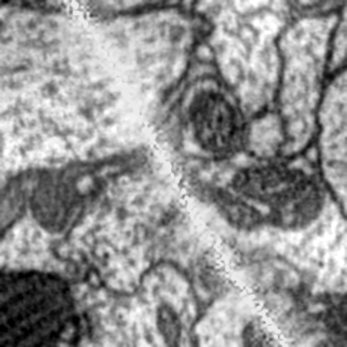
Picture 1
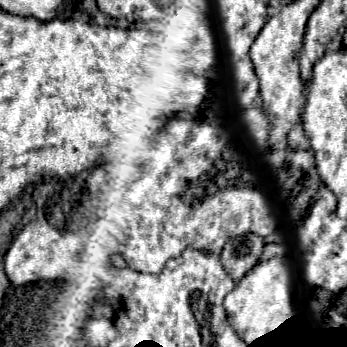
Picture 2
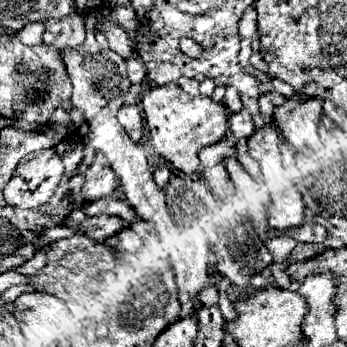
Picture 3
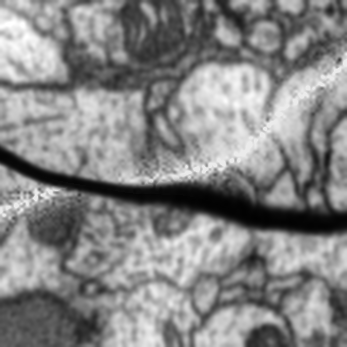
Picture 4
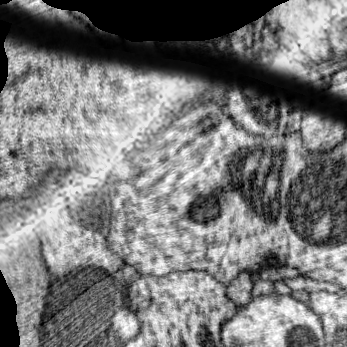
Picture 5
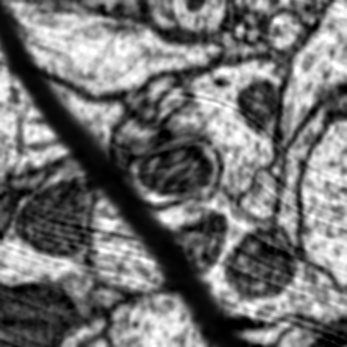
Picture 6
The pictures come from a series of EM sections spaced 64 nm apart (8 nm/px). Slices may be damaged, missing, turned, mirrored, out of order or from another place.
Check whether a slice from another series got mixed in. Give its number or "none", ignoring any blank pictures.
3

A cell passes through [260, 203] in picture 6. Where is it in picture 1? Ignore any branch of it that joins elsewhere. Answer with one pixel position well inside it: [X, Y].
[266, 134]

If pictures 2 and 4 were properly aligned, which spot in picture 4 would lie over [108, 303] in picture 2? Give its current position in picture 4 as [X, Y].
[71, 334]

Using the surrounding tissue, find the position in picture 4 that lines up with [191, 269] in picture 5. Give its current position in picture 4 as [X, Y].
[160, 281]

